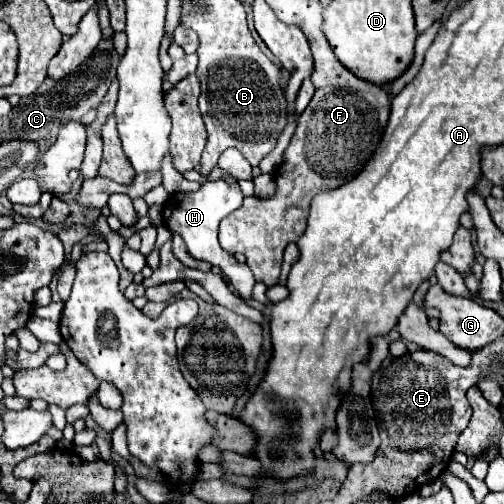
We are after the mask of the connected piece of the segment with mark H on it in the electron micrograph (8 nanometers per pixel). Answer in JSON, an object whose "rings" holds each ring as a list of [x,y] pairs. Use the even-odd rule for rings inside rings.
{"rings":[[[205,182],[201,184],[201,190],[197,192],[181,192],[181,194],[173,194],[167,198],[165,206],[163,206],[163,220],[167,224],[167,228],[175,234],[181,234],[181,238],[185,240],[189,254],[197,260],[205,260],[211,262],[213,266],[217,266],[225,276],[229,276],[231,286],[239,292],[241,298],[249,298],[251,296],[251,288],[255,284],[255,276],[249,270],[247,264],[237,262],[237,258],[229,252],[225,252],[219,242],[217,242],[217,232],[219,232],[219,224],[225,216],[229,216],[233,210],[237,210],[243,202],[243,194],[239,190],[239,186],[229,186],[225,182]]]}

